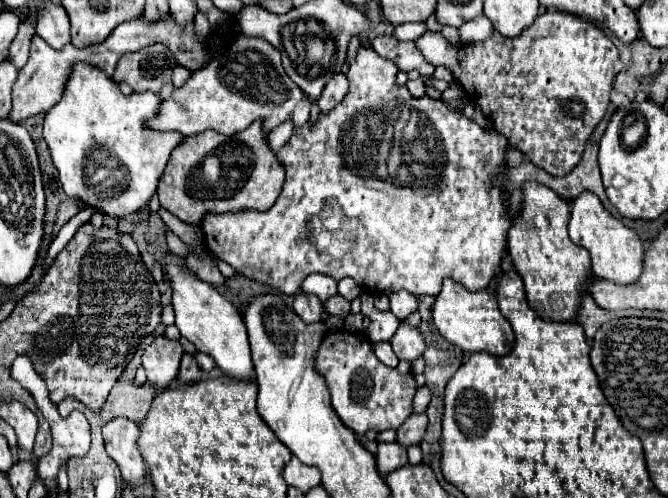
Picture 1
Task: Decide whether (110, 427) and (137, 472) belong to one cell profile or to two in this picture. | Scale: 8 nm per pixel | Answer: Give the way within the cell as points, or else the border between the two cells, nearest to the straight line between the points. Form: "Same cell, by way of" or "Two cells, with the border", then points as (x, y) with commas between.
Same cell, by way of (131, 464)

